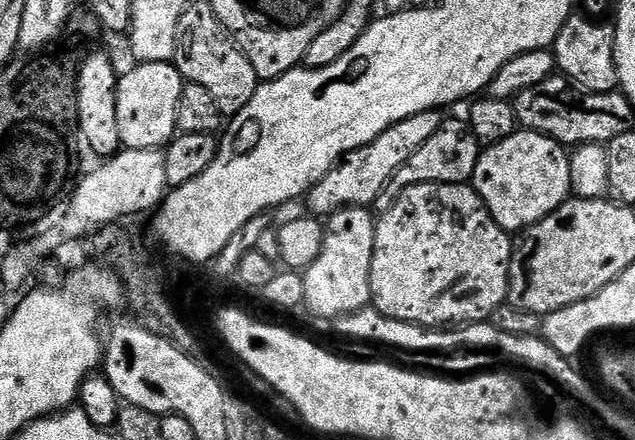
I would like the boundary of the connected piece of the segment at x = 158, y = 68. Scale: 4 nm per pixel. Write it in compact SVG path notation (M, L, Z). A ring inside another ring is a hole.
M175 62L135 64L133 71L119 76L116 85L118 101L118 133L121 144L127 149L164 149L176 138L178 97L182 97L184 78L178 73Z

